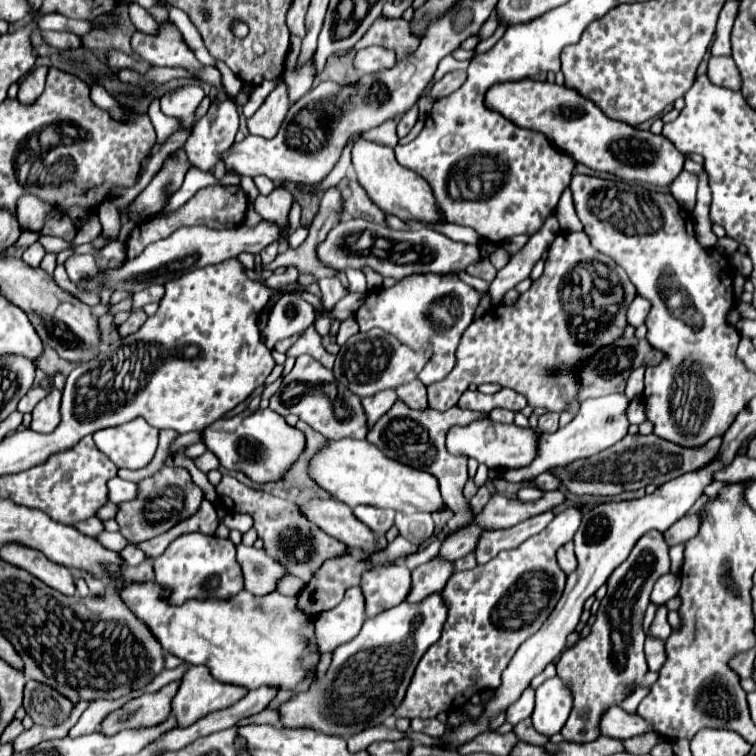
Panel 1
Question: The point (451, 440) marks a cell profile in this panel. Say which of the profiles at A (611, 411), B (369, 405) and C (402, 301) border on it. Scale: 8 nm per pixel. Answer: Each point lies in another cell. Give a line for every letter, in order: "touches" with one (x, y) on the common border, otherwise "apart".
A: touches (520, 467)
B: apart
C: apart

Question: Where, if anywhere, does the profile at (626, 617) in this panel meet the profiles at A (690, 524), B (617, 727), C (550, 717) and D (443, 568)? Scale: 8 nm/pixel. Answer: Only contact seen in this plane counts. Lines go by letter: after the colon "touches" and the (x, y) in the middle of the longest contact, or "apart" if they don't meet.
A: touches (664, 540)
B: touches (601, 718)
C: touches (572, 697)
D: apart

